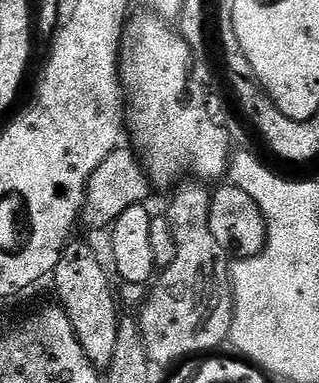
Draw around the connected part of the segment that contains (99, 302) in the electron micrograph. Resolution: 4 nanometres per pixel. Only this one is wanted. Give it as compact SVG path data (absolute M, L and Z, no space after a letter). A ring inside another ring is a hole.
M72 240L63 249L53 274L54 281L55 289L59 292L58 304L67 313L85 355L92 365L106 367L113 359L113 350L117 347L121 310L115 306L115 293L111 290L111 281L98 255L89 246Z

